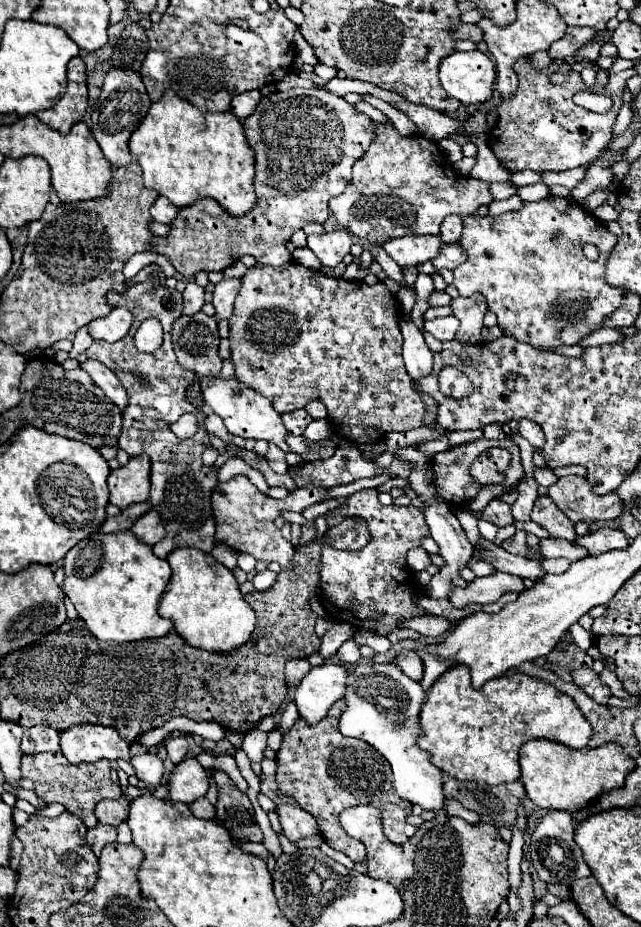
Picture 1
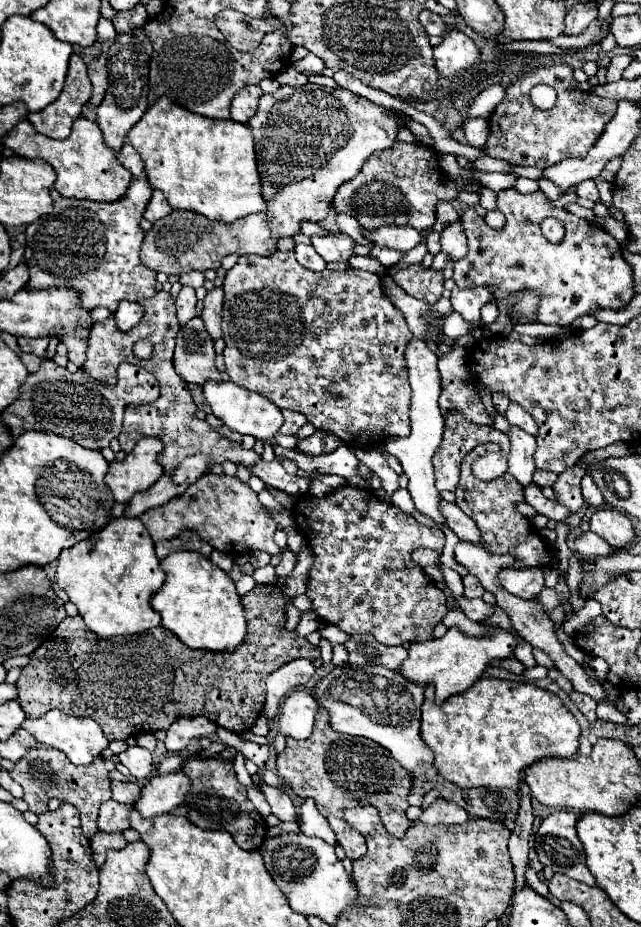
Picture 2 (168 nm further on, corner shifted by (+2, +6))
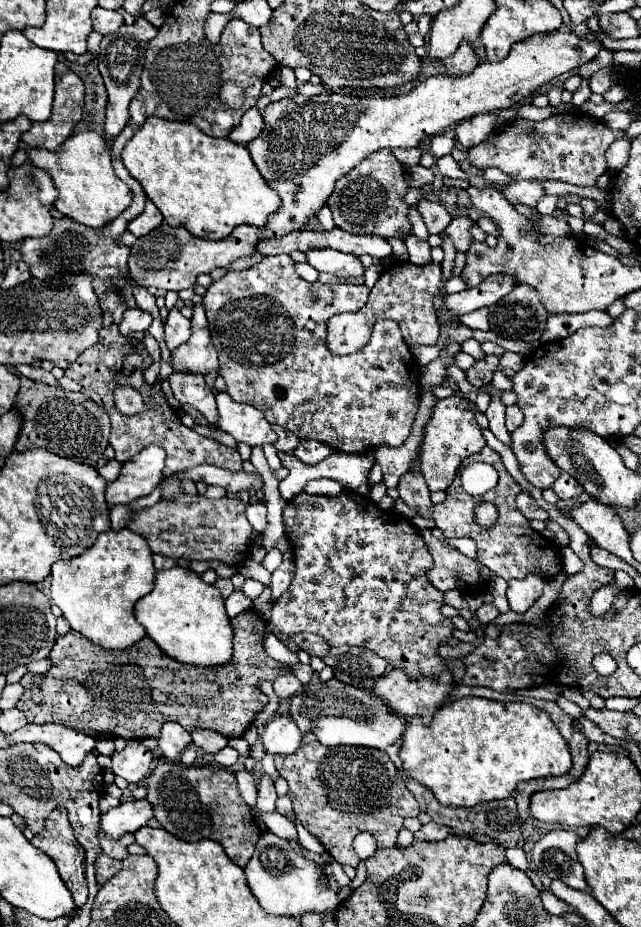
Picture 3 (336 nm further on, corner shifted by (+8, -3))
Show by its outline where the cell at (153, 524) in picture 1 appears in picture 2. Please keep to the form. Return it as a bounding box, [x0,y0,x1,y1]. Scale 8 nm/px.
[140,474,280,556]

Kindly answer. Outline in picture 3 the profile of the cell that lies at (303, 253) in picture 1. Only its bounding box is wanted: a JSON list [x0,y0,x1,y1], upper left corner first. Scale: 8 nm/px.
[296,261,318,283]

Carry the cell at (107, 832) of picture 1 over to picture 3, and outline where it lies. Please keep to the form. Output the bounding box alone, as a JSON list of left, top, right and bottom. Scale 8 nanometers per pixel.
[94,853,122,885]

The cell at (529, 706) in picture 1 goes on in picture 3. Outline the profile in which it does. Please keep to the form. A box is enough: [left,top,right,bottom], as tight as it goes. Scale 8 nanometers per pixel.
[400,697,572,807]

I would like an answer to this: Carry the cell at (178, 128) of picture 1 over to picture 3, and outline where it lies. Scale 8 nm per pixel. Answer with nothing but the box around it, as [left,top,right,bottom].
[122,117,280,239]

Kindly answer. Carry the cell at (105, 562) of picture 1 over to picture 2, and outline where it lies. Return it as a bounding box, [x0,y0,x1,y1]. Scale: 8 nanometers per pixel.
[56,518,164,638]

